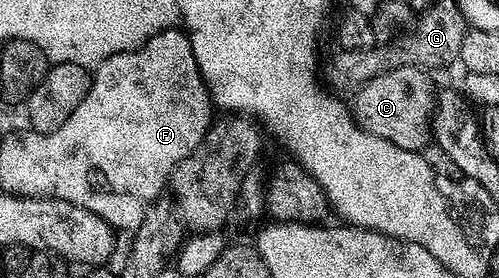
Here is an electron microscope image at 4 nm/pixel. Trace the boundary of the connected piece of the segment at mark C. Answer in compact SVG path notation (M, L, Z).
M402 66L379 74L376 78L364 84L354 95L353 113L356 122L373 136L381 136L381 140L389 140L393 144L397 144L397 148L422 152L433 138L437 86L431 83L431 78L432 75L428 71L420 70L417 66Z

